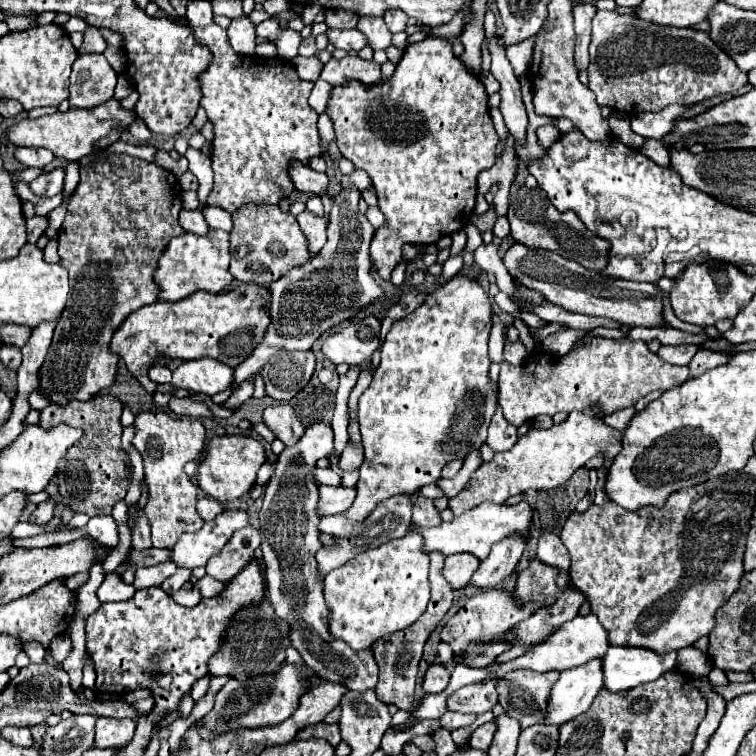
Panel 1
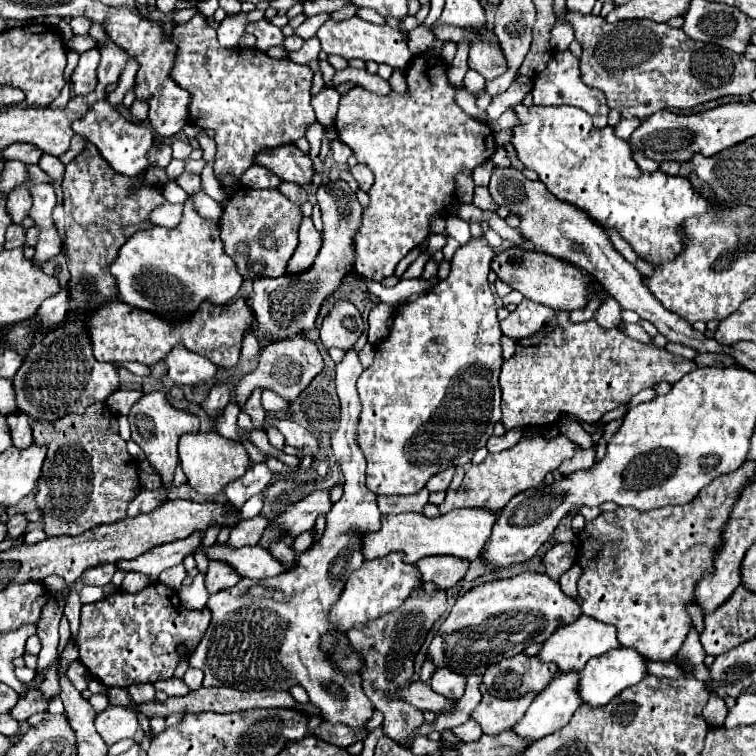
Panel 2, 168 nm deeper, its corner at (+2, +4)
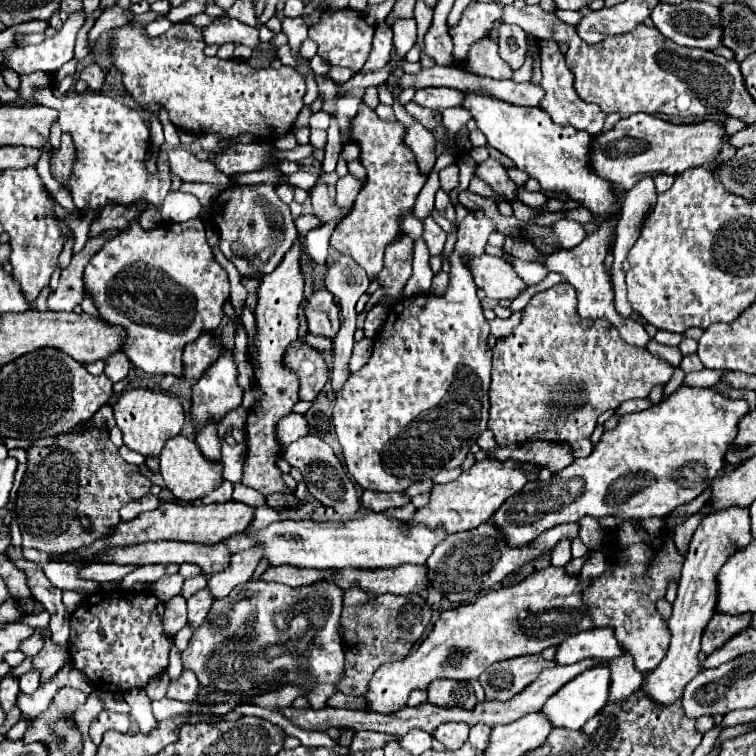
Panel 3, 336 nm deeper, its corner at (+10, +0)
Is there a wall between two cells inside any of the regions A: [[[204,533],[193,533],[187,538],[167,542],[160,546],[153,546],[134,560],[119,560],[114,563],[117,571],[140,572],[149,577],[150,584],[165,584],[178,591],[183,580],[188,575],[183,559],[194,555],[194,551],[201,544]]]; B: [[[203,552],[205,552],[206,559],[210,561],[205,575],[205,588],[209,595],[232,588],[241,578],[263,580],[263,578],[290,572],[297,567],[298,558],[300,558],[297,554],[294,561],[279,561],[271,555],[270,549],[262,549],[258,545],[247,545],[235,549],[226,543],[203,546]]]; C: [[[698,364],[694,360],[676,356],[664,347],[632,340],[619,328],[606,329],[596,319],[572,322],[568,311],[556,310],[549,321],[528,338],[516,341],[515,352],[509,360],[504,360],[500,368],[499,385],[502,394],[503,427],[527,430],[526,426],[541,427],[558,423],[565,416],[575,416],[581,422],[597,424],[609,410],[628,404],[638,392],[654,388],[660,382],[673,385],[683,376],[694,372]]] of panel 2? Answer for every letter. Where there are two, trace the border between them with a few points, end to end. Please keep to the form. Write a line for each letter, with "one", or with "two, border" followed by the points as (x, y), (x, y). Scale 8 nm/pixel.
A: two, border (181, 564), (178, 563), (165, 569), (158, 576), (158, 582)
B: two, border (210, 561), (226, 563), (241, 577)
C: one

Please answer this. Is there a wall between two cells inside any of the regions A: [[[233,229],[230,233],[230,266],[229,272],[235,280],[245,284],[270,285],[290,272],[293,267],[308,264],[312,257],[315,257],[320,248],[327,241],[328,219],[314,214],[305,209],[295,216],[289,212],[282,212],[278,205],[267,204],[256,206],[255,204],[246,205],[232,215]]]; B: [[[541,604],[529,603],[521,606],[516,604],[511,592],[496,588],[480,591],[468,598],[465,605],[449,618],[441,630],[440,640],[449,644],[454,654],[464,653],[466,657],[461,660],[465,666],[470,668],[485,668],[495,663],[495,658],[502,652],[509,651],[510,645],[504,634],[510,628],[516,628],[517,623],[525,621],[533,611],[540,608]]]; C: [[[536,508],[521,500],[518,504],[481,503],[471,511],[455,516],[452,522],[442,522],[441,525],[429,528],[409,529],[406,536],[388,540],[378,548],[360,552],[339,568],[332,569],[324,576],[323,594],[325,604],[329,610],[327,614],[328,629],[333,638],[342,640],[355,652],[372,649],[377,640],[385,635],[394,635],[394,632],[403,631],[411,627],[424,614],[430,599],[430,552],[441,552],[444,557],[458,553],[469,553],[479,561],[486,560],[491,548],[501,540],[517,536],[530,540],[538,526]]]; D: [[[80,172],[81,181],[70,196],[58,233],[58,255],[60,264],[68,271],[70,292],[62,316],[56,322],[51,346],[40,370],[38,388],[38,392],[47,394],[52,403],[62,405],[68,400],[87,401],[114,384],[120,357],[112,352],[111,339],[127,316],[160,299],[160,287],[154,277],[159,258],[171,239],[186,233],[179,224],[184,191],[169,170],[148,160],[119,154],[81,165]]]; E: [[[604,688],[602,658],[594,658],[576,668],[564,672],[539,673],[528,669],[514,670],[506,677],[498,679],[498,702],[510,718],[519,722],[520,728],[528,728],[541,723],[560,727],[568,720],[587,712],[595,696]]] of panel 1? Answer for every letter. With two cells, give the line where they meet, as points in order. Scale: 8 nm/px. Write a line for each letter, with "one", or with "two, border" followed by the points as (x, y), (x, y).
A: two, border (296, 216), (295, 219), (299, 228), (308, 242), (311, 257)
B: one
C: two, border (417, 528), (422, 537), (423, 548), (429, 553)
D: one
E: two, border (560, 672), (550, 688), (544, 722)

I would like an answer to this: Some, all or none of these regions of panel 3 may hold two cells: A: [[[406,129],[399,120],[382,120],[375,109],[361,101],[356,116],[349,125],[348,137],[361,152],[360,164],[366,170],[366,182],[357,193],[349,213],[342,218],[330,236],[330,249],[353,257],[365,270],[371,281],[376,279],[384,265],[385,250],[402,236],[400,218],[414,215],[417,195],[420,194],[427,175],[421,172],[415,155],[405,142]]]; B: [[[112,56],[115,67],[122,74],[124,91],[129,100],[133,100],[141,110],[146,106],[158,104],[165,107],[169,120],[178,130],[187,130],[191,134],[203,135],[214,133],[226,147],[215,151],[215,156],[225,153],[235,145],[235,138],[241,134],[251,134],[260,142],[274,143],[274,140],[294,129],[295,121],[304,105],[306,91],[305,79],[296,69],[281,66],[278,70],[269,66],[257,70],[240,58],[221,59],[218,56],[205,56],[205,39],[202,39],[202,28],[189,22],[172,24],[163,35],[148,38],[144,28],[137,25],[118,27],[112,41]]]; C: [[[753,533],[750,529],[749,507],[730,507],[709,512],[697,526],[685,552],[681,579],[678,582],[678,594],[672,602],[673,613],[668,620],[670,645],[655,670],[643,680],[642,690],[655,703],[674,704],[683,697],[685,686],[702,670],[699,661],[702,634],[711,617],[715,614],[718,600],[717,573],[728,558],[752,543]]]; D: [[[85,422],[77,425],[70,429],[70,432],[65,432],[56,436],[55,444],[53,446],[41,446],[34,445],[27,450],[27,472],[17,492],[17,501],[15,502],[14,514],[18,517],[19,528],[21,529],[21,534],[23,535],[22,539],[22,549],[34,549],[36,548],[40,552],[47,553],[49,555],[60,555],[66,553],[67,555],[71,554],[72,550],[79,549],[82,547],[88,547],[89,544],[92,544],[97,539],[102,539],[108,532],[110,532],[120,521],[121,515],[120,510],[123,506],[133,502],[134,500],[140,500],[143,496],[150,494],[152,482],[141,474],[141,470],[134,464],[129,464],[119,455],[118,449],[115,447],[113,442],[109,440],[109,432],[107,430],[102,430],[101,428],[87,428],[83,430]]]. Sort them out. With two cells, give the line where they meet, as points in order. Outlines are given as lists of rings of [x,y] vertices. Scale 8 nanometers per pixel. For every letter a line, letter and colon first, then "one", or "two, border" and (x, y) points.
A: one
B: one
C: one
D: one

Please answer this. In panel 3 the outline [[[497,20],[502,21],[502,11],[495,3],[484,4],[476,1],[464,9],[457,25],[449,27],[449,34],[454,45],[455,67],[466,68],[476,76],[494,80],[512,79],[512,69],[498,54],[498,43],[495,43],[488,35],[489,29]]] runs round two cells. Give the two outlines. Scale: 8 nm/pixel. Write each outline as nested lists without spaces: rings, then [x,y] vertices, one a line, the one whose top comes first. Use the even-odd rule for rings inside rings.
[[[472,2],[462,12],[457,25],[449,27],[453,40],[455,67],[465,68],[468,51],[476,40],[484,39],[496,21],[502,21],[502,11],[495,3]]]
[[[489,35],[472,44],[465,59],[465,68],[476,76],[494,80],[512,79],[512,69],[500,58],[498,43],[489,38]]]

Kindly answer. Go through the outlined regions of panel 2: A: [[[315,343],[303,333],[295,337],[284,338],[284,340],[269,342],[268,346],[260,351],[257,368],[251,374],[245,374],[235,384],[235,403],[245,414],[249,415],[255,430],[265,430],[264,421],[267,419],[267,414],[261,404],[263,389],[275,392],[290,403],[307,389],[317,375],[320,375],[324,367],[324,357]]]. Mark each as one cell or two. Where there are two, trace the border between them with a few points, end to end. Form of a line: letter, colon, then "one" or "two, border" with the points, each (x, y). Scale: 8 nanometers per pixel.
A: two, border (262, 389), (255, 388), (246, 399), (246, 402), (240, 407)

